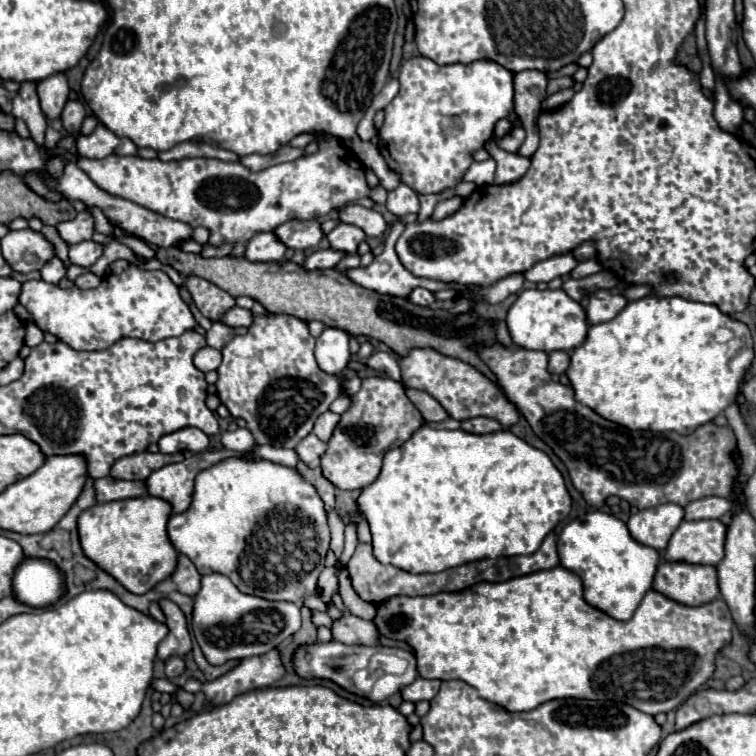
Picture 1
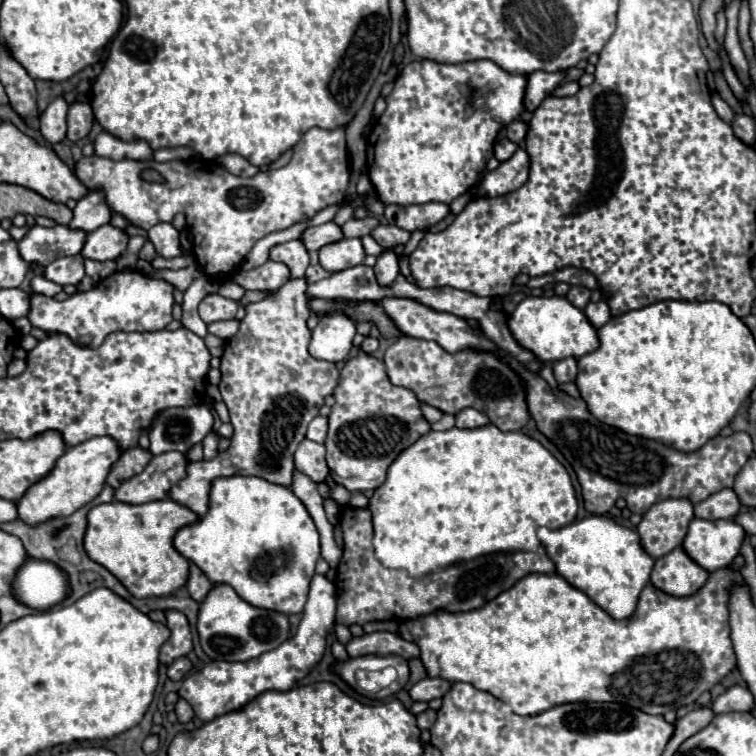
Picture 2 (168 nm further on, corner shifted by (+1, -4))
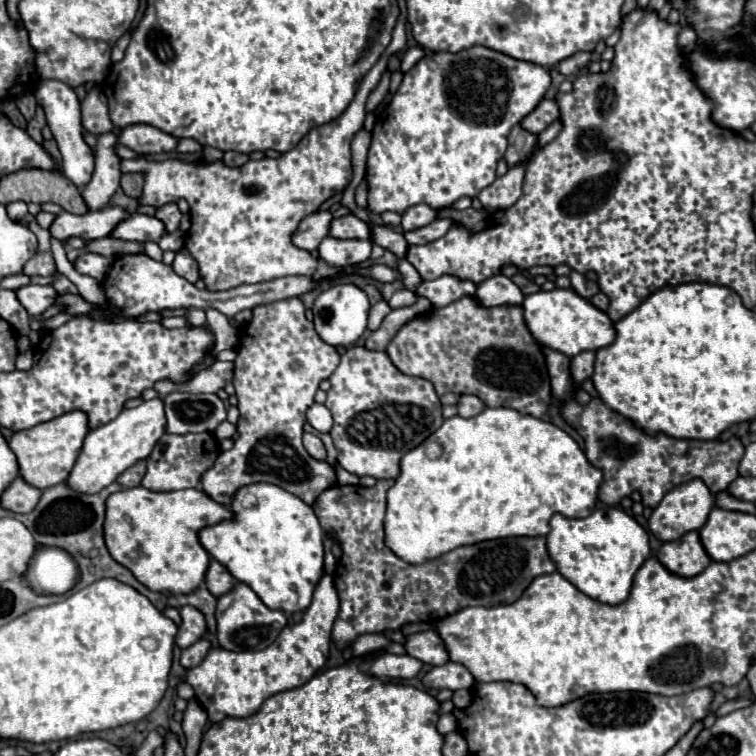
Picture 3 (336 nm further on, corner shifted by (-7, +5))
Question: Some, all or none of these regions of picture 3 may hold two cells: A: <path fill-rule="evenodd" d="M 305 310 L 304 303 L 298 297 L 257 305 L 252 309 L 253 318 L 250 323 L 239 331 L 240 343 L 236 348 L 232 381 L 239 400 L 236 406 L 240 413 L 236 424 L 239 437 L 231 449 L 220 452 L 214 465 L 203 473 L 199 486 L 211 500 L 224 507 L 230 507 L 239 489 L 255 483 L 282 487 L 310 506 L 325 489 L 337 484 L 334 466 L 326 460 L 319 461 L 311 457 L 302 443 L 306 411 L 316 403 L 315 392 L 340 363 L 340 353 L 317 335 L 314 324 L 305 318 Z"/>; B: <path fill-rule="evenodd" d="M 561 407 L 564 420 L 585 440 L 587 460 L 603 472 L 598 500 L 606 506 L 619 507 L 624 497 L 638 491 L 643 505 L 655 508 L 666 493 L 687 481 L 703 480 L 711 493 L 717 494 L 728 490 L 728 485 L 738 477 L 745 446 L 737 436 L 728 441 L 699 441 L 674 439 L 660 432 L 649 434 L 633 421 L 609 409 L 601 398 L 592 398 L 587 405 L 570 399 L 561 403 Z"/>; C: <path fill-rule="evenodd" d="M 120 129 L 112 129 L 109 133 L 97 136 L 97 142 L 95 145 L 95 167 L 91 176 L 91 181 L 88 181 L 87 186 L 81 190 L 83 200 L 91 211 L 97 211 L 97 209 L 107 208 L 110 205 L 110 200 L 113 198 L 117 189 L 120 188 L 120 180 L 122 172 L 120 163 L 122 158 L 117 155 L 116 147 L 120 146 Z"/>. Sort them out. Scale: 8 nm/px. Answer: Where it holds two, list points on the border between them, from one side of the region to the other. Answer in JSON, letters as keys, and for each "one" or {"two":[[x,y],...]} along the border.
{"A":"one","B":"one","C":"one"}

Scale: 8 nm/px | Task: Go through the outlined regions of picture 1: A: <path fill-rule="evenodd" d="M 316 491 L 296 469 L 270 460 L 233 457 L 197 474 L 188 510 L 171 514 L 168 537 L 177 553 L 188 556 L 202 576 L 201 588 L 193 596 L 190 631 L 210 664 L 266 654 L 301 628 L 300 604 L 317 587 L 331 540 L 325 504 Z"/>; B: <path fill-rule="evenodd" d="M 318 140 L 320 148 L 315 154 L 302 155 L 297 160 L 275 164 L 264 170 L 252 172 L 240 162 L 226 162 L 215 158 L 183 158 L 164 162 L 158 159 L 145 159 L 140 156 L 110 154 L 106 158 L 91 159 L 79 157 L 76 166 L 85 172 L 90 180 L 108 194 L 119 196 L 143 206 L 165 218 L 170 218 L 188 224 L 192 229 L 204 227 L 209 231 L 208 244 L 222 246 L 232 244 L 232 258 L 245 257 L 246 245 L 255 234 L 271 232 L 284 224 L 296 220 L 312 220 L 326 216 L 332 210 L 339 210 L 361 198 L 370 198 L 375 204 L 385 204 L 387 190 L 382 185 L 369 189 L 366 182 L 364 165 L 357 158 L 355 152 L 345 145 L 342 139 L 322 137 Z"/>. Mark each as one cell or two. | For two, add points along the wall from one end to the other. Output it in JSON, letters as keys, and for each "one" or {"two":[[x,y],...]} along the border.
{"A":{"two":[[202,576],[207,573],[223,573],[243,593],[299,604]]},"B":"one"}

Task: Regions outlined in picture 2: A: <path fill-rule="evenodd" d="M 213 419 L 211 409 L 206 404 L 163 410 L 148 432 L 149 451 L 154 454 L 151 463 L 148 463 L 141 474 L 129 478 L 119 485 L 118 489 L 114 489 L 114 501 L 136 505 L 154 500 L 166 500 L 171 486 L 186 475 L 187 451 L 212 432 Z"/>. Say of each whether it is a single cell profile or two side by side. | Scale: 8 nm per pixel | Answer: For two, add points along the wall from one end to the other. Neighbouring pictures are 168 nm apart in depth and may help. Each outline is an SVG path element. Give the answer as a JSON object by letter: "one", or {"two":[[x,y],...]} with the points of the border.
{"A":{"two":[[185,454],[181,451],[172,450],[153,455]]}}

